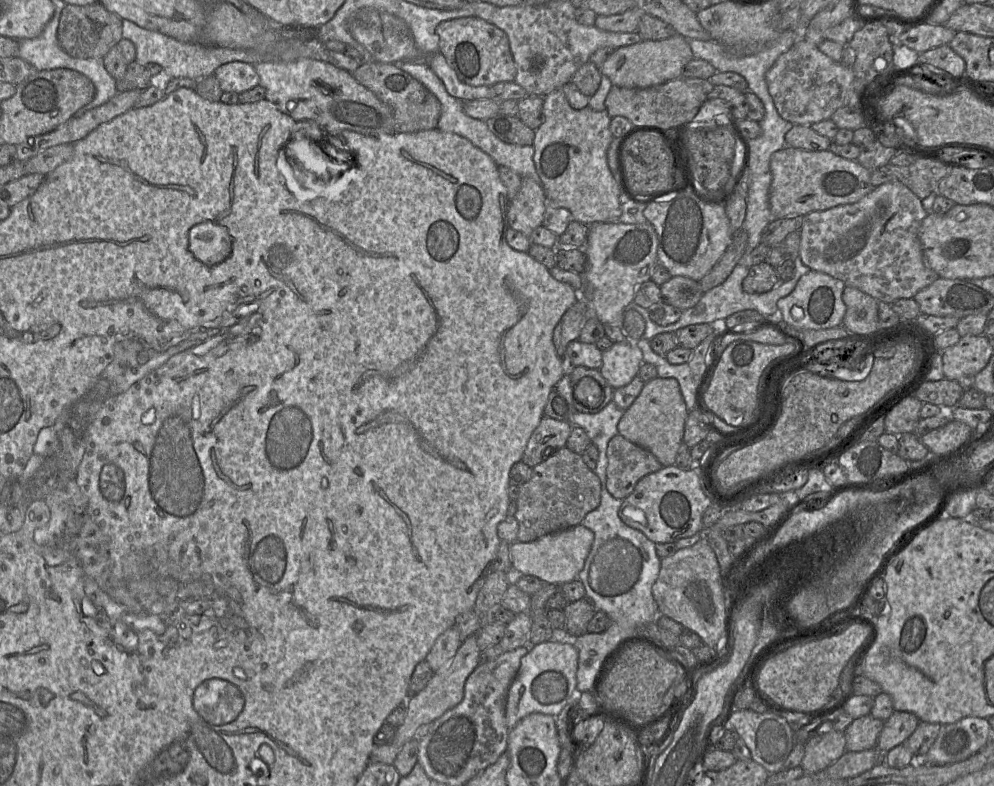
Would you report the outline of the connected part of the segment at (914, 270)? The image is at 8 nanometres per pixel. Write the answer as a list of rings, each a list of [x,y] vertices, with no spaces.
[[[900,182],[884,183],[875,187],[853,204],[836,206],[824,211],[813,211],[802,217],[798,255],[810,270],[823,272],[860,291],[878,302],[892,303],[899,299],[914,298],[939,276],[923,261],[919,228],[928,215],[922,200]]]

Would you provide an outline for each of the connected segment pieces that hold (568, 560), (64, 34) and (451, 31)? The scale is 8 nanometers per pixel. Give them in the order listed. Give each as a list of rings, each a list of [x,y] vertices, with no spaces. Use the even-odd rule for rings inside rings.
[[[585,526],[574,527],[546,534],[531,542],[515,541],[509,544],[514,574],[533,575],[547,583],[561,586],[576,580],[583,569],[594,540],[594,533]]]
[[[99,3],[84,6],[67,4],[60,15],[57,39],[61,48],[72,57],[104,58],[123,39],[122,18]]]
[[[461,17],[446,20],[438,24],[439,52],[456,72],[459,80],[471,86],[492,86],[498,82],[515,81],[517,69],[511,53],[507,34],[496,25],[476,17]]]

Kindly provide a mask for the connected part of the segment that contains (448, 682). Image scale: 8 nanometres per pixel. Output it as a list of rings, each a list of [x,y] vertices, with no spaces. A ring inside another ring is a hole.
[[[476,634],[469,636],[463,641],[455,656],[438,671],[433,673],[425,688],[417,694],[408,697],[406,701],[406,717],[403,723],[397,727],[393,740],[385,745],[374,745],[369,756],[369,763],[393,764],[403,745],[414,737],[420,725],[432,723],[446,711],[459,704],[464,695],[464,685],[468,676],[479,665],[480,652]]]

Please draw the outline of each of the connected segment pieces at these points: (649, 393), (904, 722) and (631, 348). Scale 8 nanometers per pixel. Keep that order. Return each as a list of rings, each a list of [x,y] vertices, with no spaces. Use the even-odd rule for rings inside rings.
[[[660,378],[645,382],[640,394],[624,411],[617,429],[630,442],[650,451],[663,467],[675,464],[677,452],[683,443],[684,425],[688,410],[674,378]]]
[[[894,710],[884,722],[876,749],[879,752],[886,753],[905,743],[916,730],[919,722],[919,718],[912,712]]]
[[[630,340],[613,343],[602,351],[601,375],[608,384],[620,388],[629,384],[638,374],[643,363],[643,353],[639,346]]]

